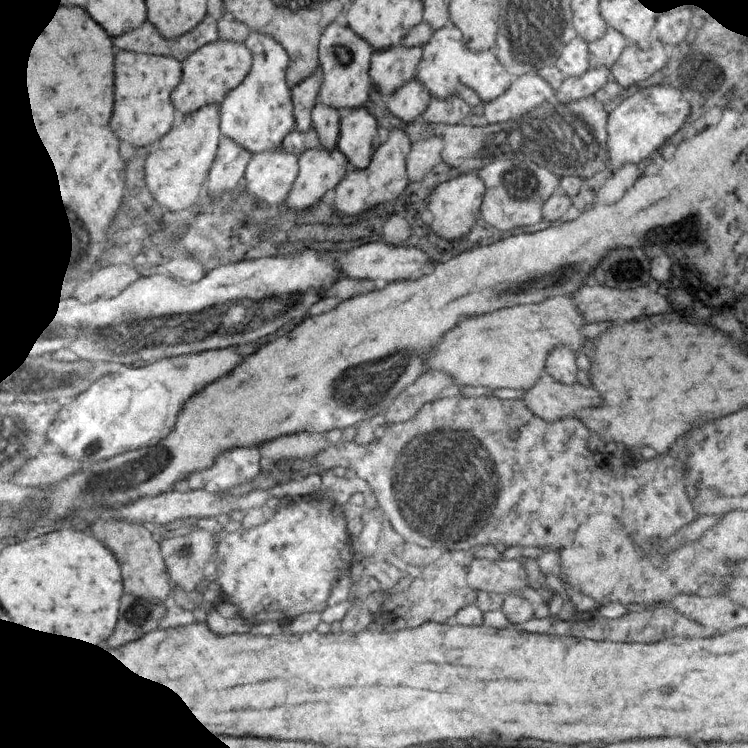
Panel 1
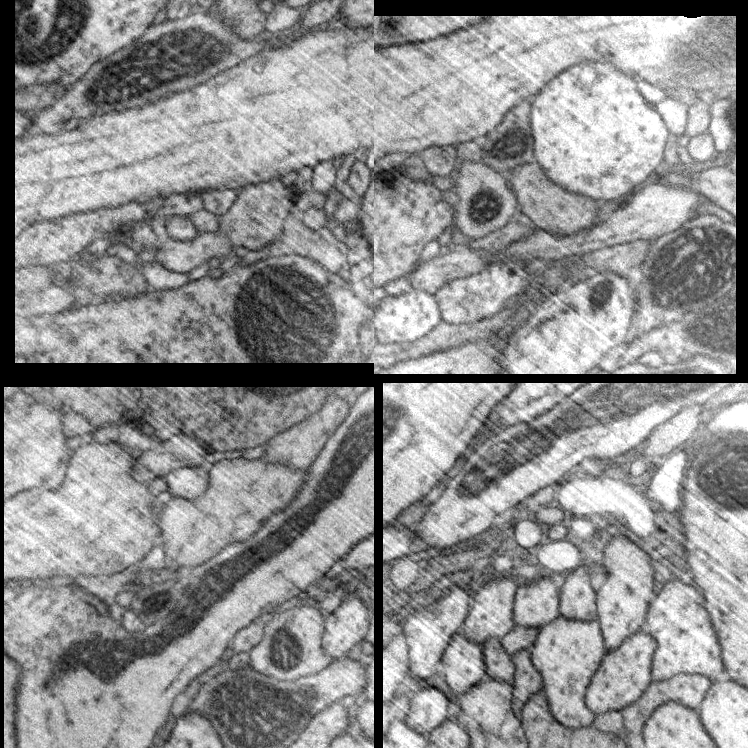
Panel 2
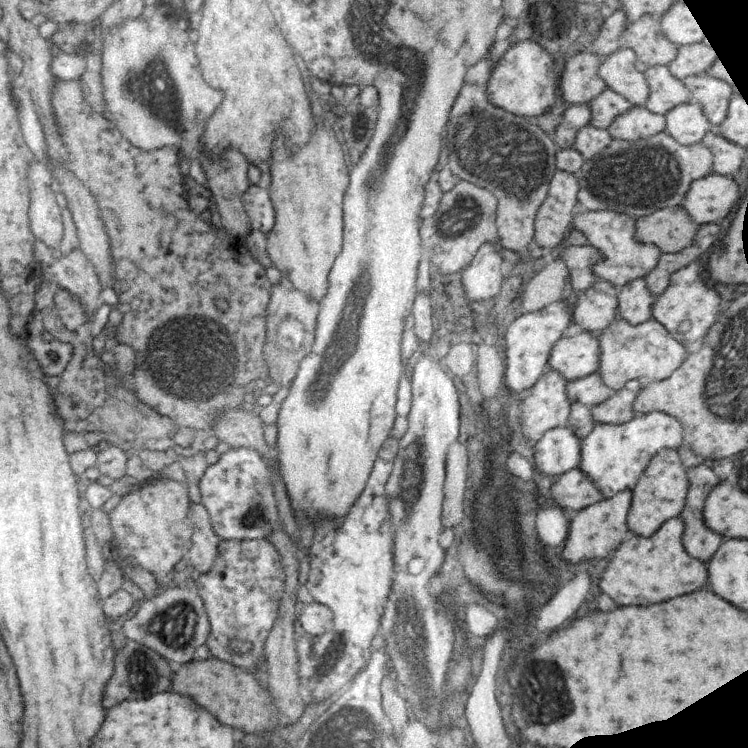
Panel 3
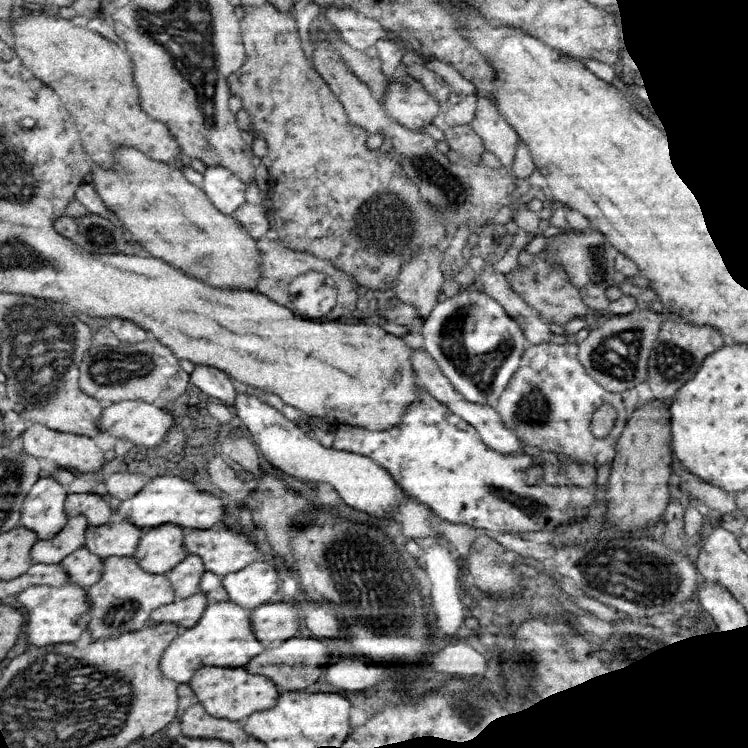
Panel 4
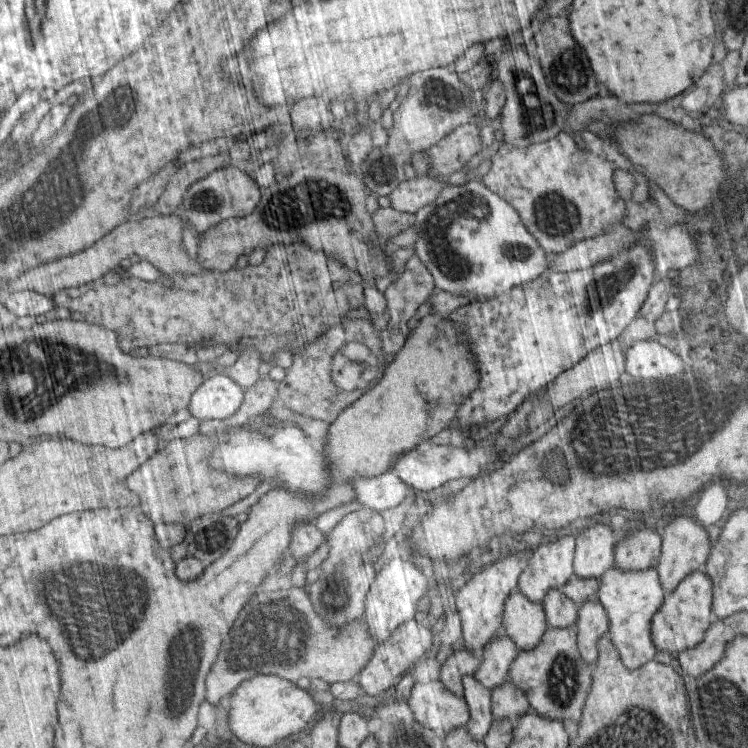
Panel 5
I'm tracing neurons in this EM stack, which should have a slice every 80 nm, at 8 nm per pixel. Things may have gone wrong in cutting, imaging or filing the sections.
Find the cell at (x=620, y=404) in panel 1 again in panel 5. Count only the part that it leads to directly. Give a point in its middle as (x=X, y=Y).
(x=52, y=477)

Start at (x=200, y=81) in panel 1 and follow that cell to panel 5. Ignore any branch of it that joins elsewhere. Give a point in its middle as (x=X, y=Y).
(x=679, y=624)

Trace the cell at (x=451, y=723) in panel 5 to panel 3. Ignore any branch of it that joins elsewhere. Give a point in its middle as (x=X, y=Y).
(x=609, y=232)

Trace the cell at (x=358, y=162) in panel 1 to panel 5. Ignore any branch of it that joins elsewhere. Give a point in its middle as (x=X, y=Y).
(x=523, y=621)

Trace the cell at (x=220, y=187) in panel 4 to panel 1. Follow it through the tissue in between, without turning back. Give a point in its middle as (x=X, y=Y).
(x=560, y=363)

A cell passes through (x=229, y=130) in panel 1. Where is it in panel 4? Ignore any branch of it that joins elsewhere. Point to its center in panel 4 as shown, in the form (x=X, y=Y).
(x=223, y=636)

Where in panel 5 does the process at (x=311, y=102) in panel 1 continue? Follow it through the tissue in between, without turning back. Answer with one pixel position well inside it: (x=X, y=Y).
(x=591, y=625)

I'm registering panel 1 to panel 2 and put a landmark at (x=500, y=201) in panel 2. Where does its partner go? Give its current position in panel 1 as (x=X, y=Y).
(x=170, y=556)

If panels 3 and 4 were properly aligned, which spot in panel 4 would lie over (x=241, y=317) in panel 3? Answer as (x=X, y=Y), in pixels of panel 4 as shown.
(x=324, y=243)

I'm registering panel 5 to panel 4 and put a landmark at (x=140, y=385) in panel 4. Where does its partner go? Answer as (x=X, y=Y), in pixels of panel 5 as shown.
(x=364, y=562)

